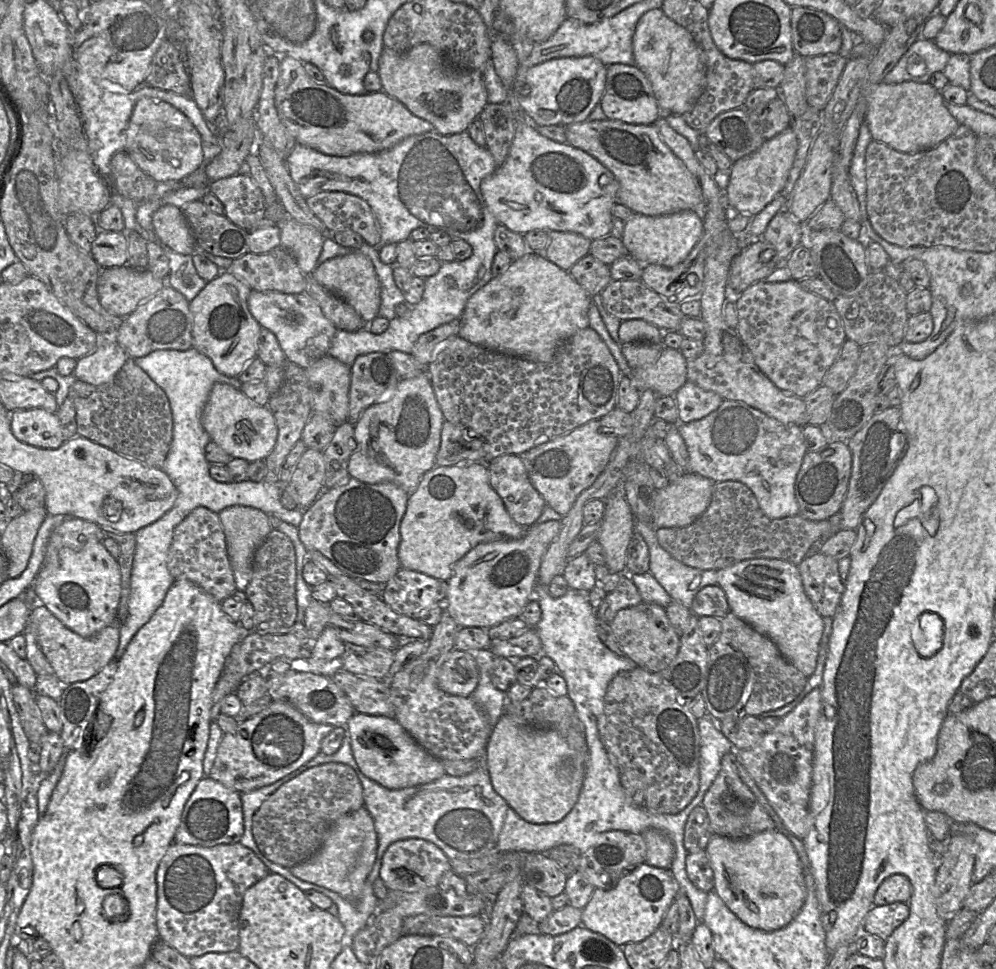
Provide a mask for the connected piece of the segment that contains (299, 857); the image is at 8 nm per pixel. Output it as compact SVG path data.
M325 763L283 784L261 804L253 815L253 837L269 861L291 869L320 850L335 821L363 806L363 787L355 770L342 763Z

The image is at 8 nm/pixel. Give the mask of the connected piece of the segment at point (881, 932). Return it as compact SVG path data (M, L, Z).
M903 902L872 907L864 919L863 931L886 941L909 914L909 905Z

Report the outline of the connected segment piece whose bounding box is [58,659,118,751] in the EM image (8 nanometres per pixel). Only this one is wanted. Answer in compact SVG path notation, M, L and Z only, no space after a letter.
M113 659L88 680L64 685L58 700L63 724L60 736L69 751L81 746L83 734L93 720L101 695L115 676L117 662Z

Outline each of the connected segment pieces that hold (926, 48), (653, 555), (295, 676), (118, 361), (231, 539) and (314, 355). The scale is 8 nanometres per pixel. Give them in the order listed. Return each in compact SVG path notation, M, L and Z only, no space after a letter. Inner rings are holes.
M917 38L884 76L882 82L888 84L905 81L928 83L933 73L943 71L950 55L940 49L933 40Z
M646 526L645 542L650 555L649 573L673 601L691 608L695 596L704 587L717 585L718 570L700 570L673 558L659 544L654 526Z
M291 668L284 674L271 671L267 679L267 688L267 693L273 701L289 703L317 724L346 727L348 720L356 713L345 693L329 676L296 671Z
M98 335L95 350L76 360L73 375L79 381L97 386L110 382L129 356L117 343L115 335Z
M235 505L223 509L219 517L237 590L245 592L252 578L255 551L272 531L268 514L257 508Z
M251 290L247 303L251 315L261 328L275 334L288 362L306 369L328 354L338 329L324 315L318 303L305 292L286 294Z

